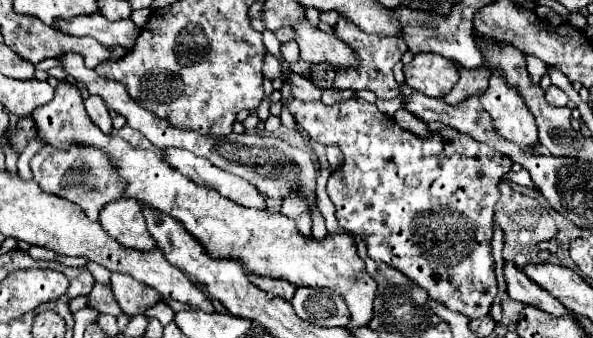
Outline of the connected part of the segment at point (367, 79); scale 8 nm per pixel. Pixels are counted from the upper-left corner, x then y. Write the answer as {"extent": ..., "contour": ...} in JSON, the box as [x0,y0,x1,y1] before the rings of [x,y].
{"extent":[310,19,408,99],"contour":[[[338,19],[334,25],[334,35],[344,41],[354,53],[358,55],[358,67],[332,67],[328,63],[316,63],[310,67],[310,81],[314,87],[326,91],[326,89],[368,89],[374,91],[380,99],[394,99],[400,95],[400,87],[394,81],[392,67],[400,61],[400,57],[408,51],[406,43],[402,39],[384,39],[382,35],[364,35],[358,27],[352,27],[352,23],[344,23],[344,19]]]}

